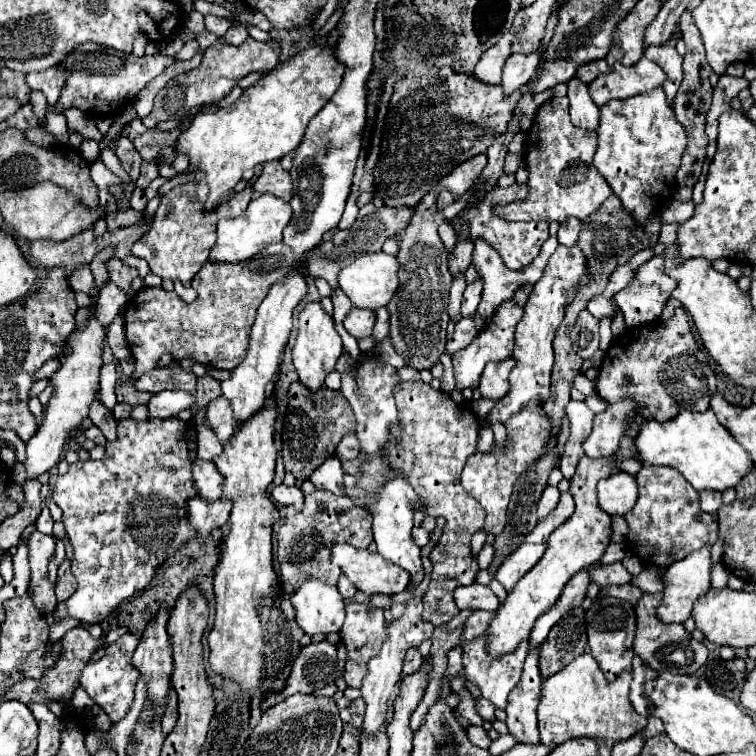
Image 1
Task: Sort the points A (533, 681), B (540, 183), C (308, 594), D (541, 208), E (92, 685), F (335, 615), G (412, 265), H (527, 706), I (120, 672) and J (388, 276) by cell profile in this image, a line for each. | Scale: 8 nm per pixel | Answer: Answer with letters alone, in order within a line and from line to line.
A H
B D
C F
E I
G
J

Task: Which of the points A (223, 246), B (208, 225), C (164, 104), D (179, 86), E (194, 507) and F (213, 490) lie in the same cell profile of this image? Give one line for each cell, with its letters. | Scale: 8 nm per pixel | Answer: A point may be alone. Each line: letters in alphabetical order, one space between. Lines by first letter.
A
B
C D
E
F

